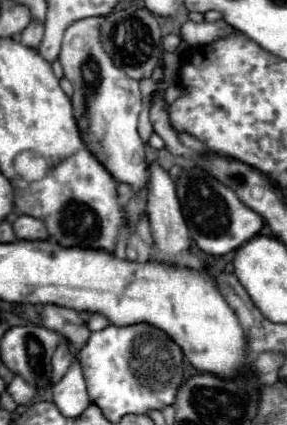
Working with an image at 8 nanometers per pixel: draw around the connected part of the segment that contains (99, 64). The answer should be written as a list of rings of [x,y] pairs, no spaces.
[[[86,18],[74,22],[64,32],[60,62],[64,76],[72,82],[72,112],[84,146],[98,158],[98,162],[112,174],[116,182],[124,182],[138,194],[148,182],[146,146],[138,136],[138,114],[142,110],[142,94],[136,80],[130,80],[118,70],[110,56],[102,52],[98,26],[102,18]]]

